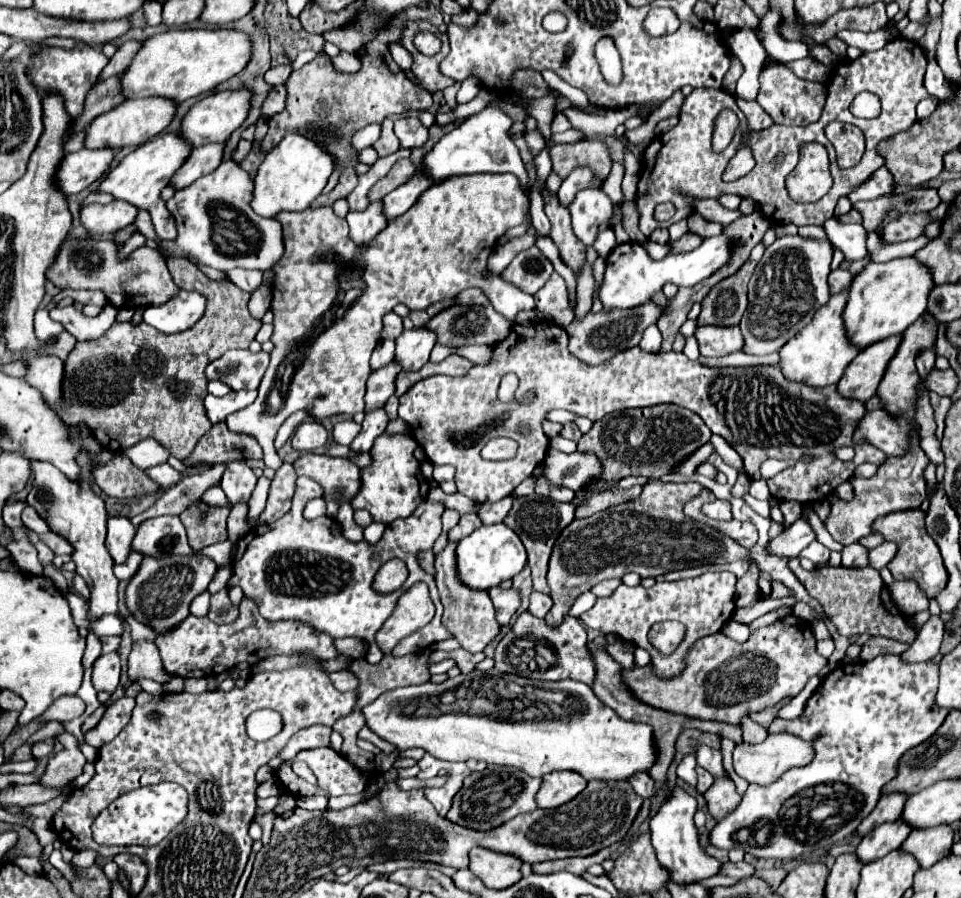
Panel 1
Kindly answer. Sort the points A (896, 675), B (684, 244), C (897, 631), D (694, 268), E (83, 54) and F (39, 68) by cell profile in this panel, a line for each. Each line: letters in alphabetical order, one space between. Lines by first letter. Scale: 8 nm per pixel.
A
B
C
D
E F

